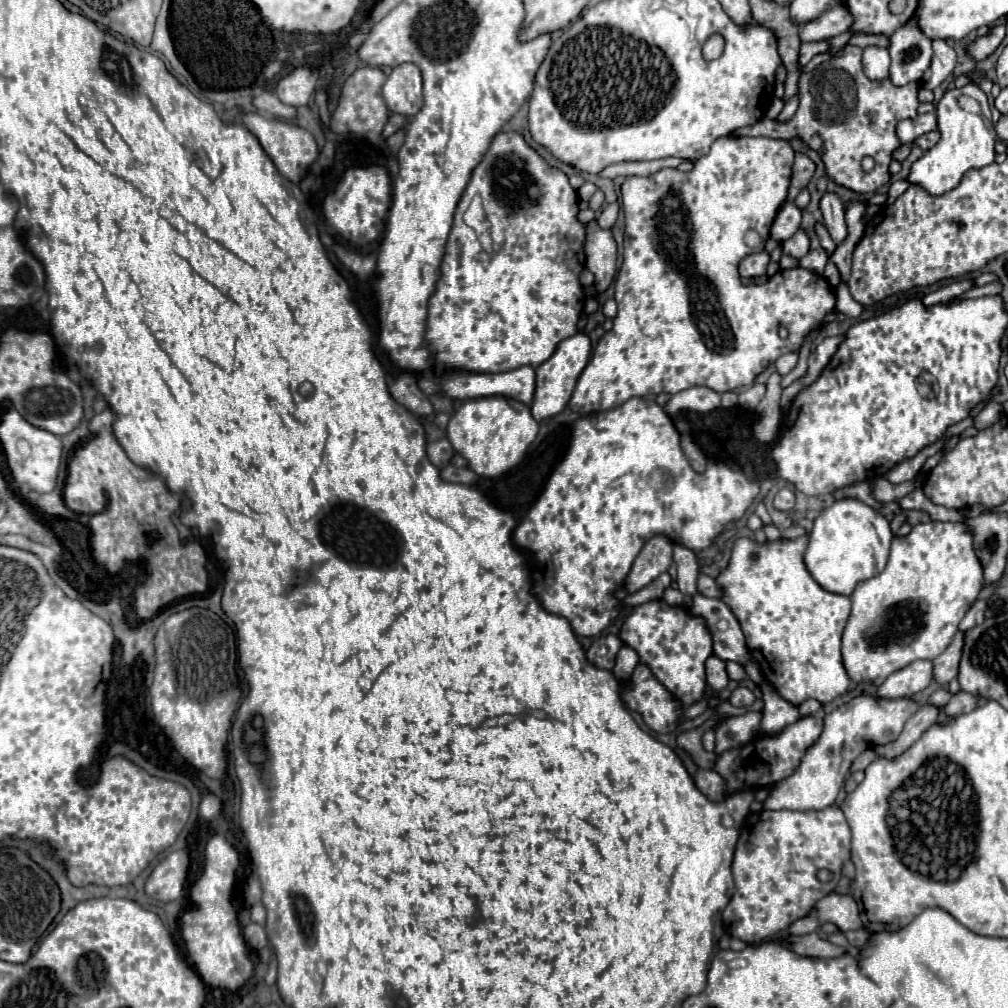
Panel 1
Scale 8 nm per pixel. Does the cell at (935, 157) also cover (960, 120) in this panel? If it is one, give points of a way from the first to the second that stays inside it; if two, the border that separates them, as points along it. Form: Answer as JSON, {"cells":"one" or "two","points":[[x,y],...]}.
{"cells":"one","points":[[951,141]]}

